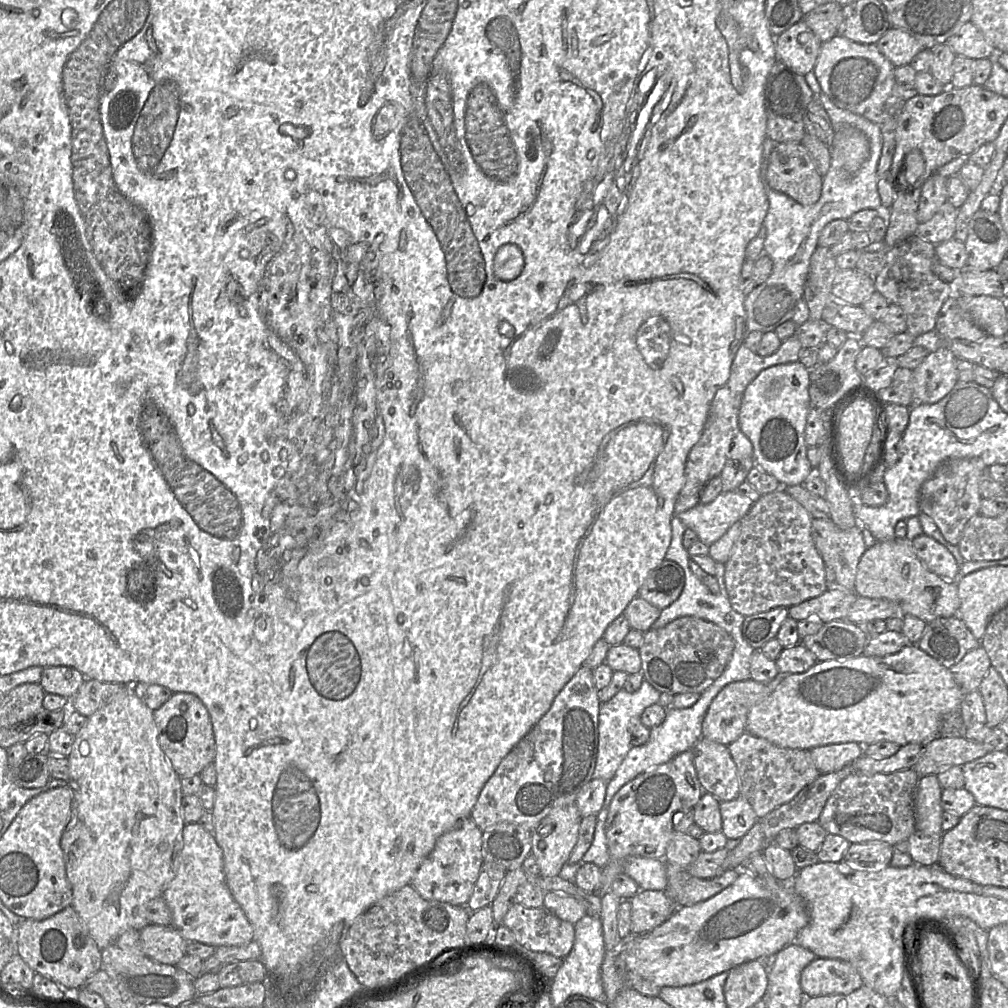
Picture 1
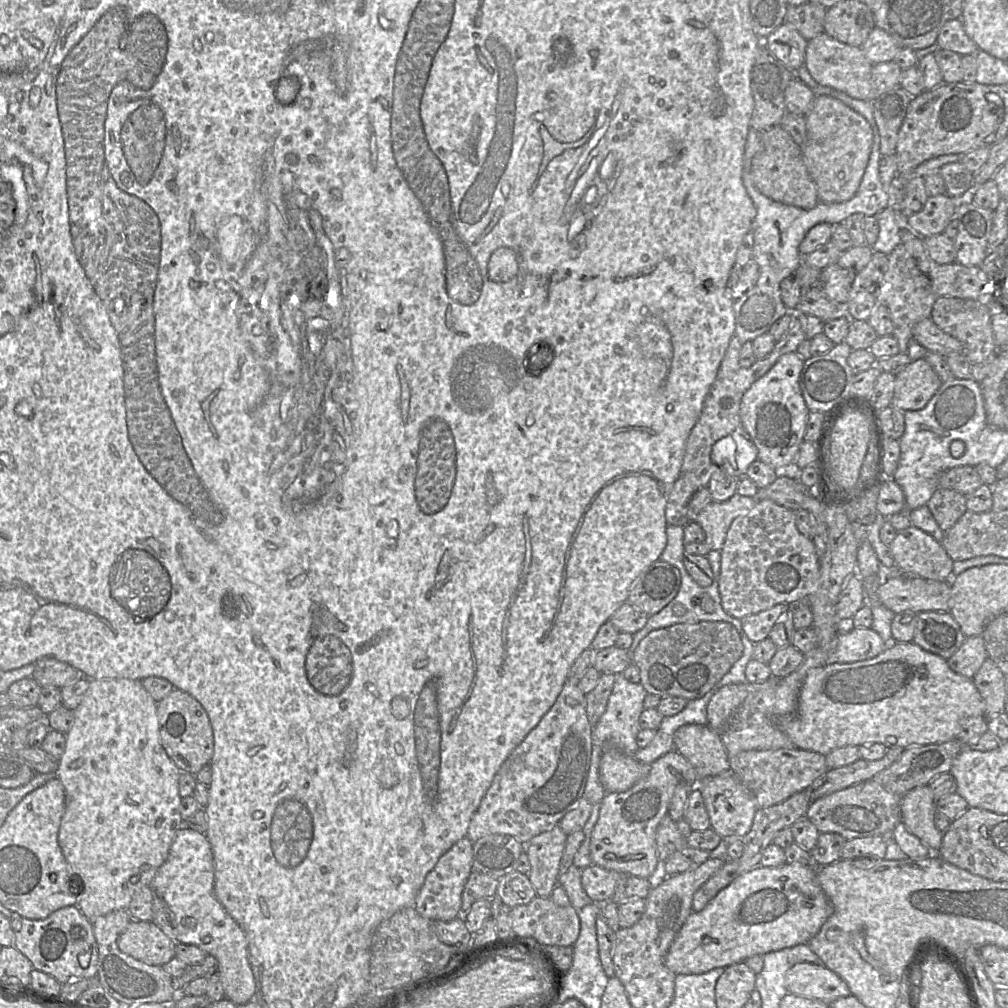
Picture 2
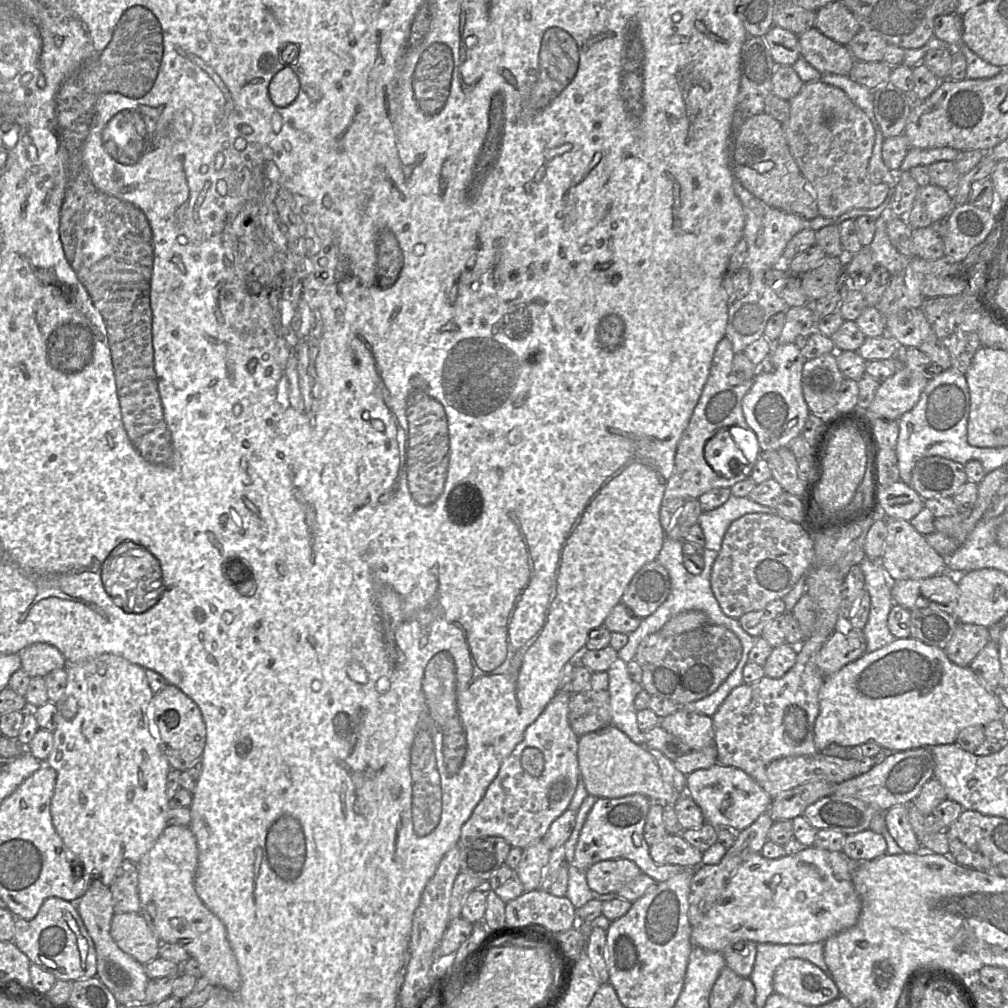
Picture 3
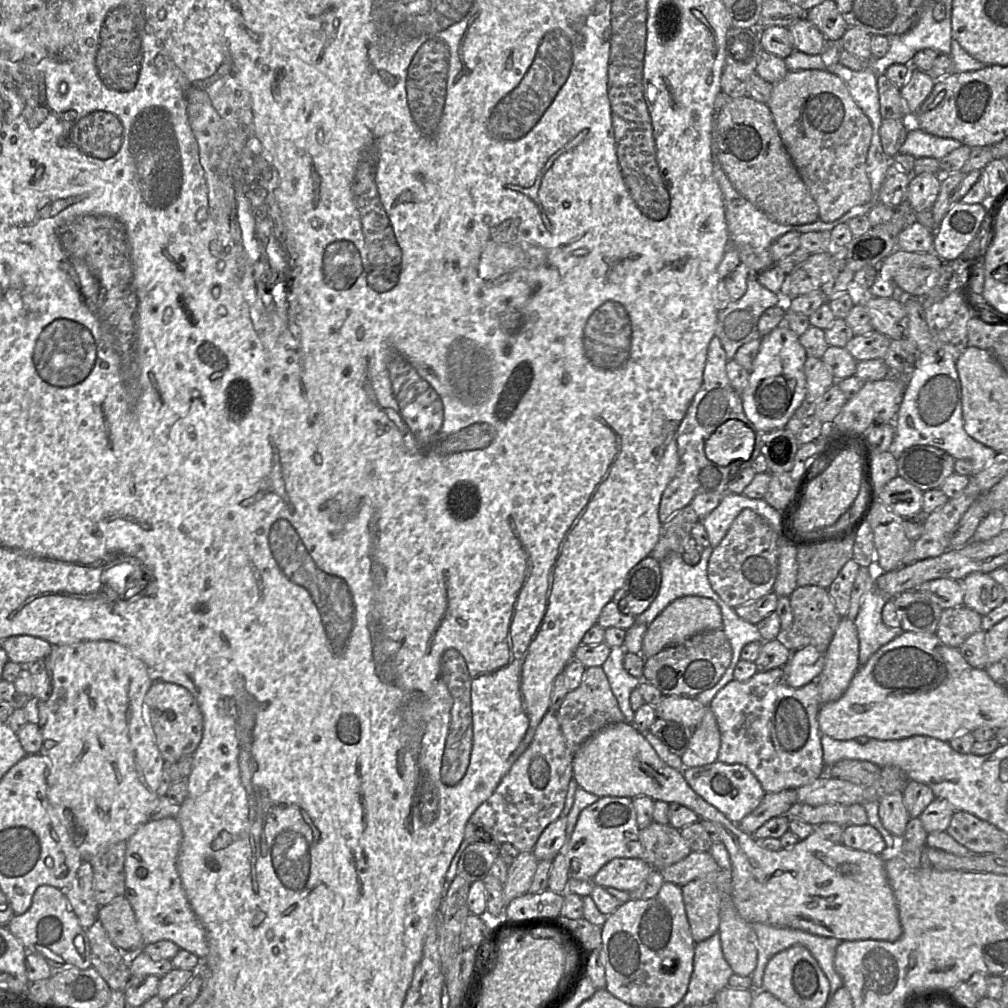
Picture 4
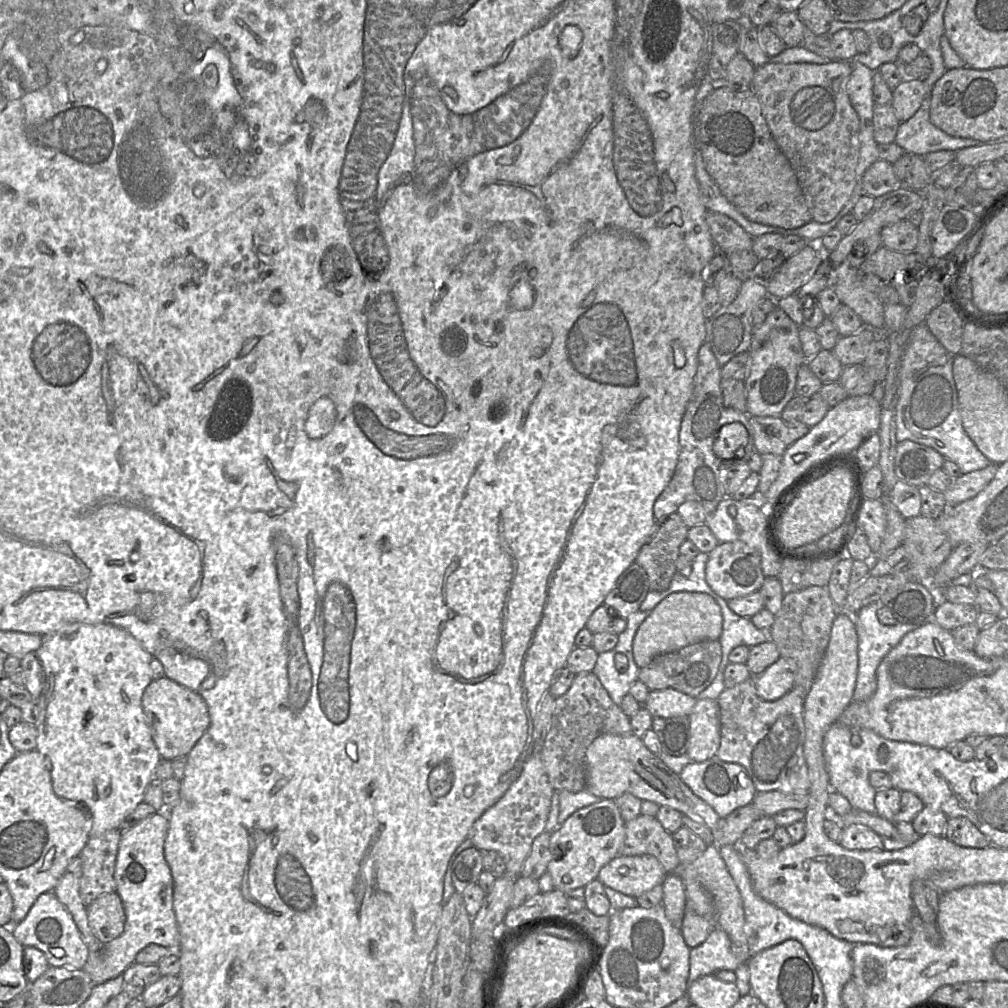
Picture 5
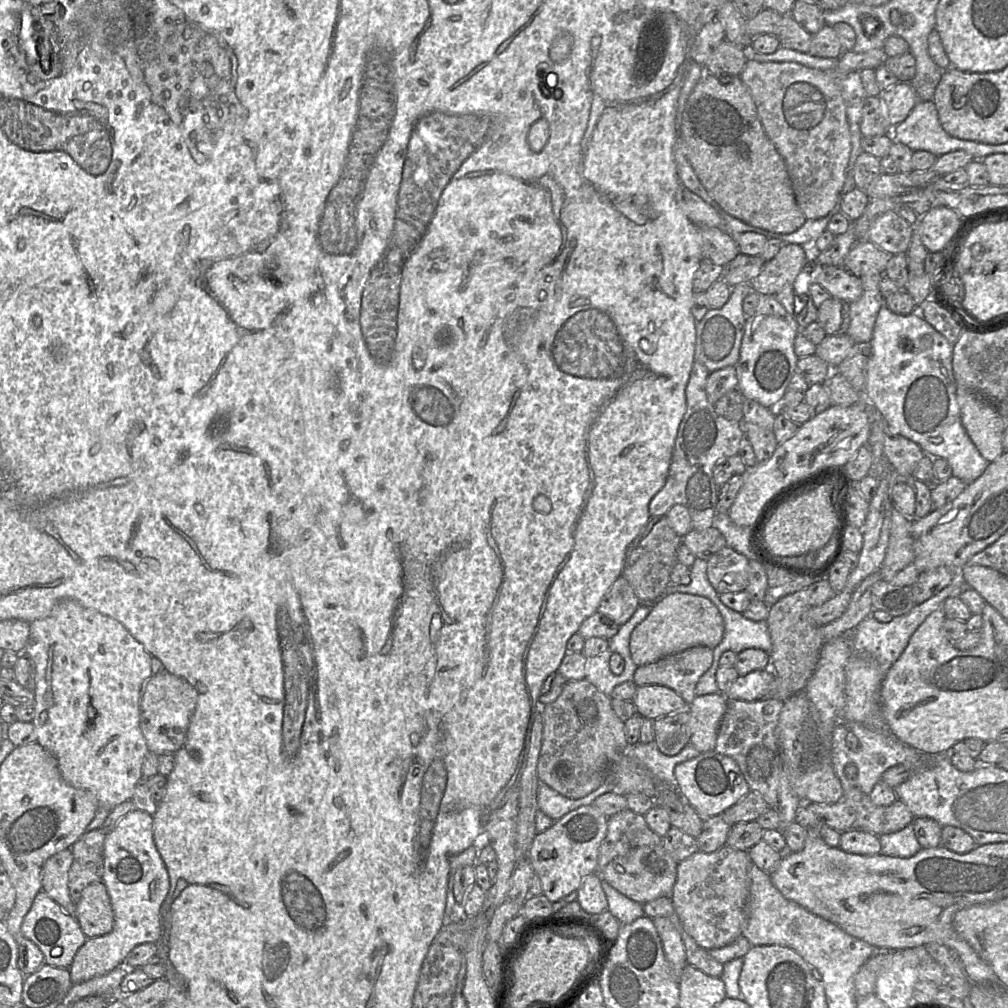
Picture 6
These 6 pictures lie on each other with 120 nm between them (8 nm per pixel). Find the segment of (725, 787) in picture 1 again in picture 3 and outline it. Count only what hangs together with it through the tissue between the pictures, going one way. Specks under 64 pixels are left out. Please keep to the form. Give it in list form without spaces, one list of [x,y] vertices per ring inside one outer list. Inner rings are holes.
[[[679,708],[673,714],[660,719],[660,726],[678,737],[690,751],[699,751],[715,745],[713,721],[709,716]]]

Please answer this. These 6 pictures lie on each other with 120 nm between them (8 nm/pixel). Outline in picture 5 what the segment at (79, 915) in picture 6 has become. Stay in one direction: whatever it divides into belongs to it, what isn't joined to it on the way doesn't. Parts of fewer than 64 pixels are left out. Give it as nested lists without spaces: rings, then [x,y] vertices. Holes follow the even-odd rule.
[[[116,892],[96,898],[87,906],[87,914],[93,934],[104,944],[116,939],[124,931],[126,914]]]

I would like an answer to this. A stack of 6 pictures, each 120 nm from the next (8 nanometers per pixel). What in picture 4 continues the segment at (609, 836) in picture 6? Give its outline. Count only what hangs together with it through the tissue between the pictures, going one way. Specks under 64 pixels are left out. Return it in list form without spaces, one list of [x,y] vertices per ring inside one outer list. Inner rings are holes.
[[[652,822],[639,830],[639,840],[645,850],[645,862],[655,870],[677,863],[692,852],[680,830],[669,824]]]

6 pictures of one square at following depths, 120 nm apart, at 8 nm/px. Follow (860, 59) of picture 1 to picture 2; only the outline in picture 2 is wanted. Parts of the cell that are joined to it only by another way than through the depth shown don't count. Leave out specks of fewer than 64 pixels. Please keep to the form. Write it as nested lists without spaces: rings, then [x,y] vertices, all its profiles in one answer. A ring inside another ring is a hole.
[[[821,33],[807,40],[805,66],[812,78],[821,86],[828,86],[848,96],[872,102],[878,95],[871,80],[872,64],[859,46],[851,46]]]

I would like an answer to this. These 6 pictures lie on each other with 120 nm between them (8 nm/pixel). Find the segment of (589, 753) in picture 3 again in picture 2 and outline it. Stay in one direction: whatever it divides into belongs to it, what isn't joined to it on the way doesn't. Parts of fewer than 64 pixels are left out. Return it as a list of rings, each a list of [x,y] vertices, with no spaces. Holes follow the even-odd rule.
[[[612,748],[601,757],[599,777],[606,793],[620,793],[645,778],[649,770],[650,765]]]

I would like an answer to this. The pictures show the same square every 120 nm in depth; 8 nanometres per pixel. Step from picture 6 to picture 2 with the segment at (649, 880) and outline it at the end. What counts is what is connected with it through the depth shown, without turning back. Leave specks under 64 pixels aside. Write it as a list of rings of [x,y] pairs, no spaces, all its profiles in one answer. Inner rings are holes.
[[[590,865],[581,871],[581,884],[592,902],[603,904],[610,901],[623,875],[597,865]]]

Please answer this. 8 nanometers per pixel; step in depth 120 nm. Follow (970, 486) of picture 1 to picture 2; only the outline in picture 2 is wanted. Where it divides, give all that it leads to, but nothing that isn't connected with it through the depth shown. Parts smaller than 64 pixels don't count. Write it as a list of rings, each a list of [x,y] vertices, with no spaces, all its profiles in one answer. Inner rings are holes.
[[[937,488],[926,506],[945,532],[967,511],[966,495],[952,489]]]

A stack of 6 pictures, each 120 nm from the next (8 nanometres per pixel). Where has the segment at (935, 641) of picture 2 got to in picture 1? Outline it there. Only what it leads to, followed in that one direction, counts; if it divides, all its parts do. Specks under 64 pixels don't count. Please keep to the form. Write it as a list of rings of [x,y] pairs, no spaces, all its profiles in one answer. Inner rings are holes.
[[[953,616],[937,618],[927,623],[925,631],[916,645],[945,668],[949,669],[960,662],[970,650],[981,646],[981,643],[980,640],[973,636],[959,616]]]

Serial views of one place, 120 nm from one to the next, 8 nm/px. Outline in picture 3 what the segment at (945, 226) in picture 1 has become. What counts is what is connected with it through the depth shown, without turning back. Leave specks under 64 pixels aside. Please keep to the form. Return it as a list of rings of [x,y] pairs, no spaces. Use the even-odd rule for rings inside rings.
[[[934,184],[918,188],[906,222],[912,229],[929,227],[933,222],[946,218],[953,201],[945,189]]]

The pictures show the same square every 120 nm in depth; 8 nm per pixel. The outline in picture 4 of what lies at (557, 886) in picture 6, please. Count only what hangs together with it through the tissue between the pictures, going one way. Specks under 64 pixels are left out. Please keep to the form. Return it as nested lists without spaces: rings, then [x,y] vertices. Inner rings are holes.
[[[600,797],[597,802],[584,808],[570,839],[559,852],[568,860],[569,879],[591,881],[596,873],[614,858],[637,858],[645,861],[639,830],[631,798]]]

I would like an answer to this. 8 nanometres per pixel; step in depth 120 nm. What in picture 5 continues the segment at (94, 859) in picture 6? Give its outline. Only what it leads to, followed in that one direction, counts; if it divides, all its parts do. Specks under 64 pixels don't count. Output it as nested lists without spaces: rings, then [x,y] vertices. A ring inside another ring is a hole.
[[[109,830],[99,836],[90,836],[83,848],[80,855],[82,859],[80,896],[85,905],[88,906],[102,894],[116,892],[115,867],[120,840],[120,830]]]

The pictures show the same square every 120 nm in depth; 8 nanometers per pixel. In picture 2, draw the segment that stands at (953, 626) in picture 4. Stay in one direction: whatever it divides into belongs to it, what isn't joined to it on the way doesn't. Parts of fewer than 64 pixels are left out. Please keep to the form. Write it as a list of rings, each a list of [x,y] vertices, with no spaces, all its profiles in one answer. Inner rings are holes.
[[[982,635],[966,637],[960,648],[947,659],[955,673],[972,679],[988,658]]]

